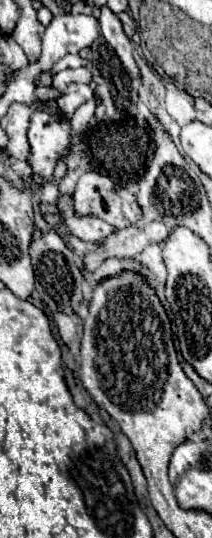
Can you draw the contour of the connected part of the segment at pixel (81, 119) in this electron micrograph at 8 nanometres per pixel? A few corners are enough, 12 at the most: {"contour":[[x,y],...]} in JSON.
{"contour":[[99,98],[81,104],[71,116],[71,130],[79,134],[93,118]]}

